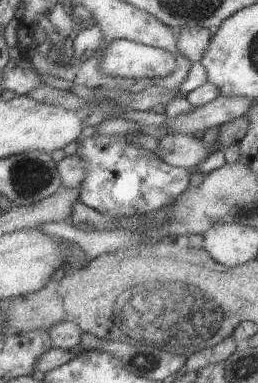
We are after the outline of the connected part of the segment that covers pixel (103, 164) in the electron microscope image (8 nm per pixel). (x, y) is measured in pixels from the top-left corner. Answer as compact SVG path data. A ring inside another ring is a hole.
M94 134L90 138L79 138L76 156L84 160L84 179L80 184L78 199L82 204L110 218L144 215L168 206L178 194L188 188L190 172L202 170L204 176L226 163L221 149L215 148L202 164L192 168L172 167L150 154L142 146L128 144L126 136Z

